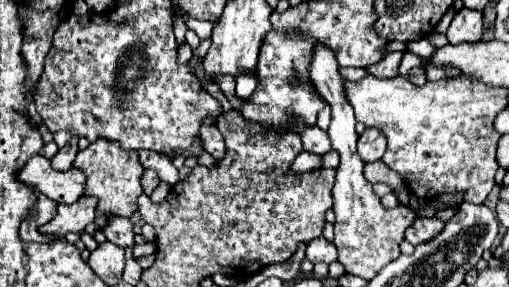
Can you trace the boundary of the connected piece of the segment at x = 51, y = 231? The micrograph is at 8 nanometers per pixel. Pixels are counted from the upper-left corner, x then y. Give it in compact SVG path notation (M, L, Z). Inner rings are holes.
M80 197L80 201L72 205L58 205L52 221L40 225L42 235L64 237L70 231L82 233L86 225L90 225L96 217L96 197Z

